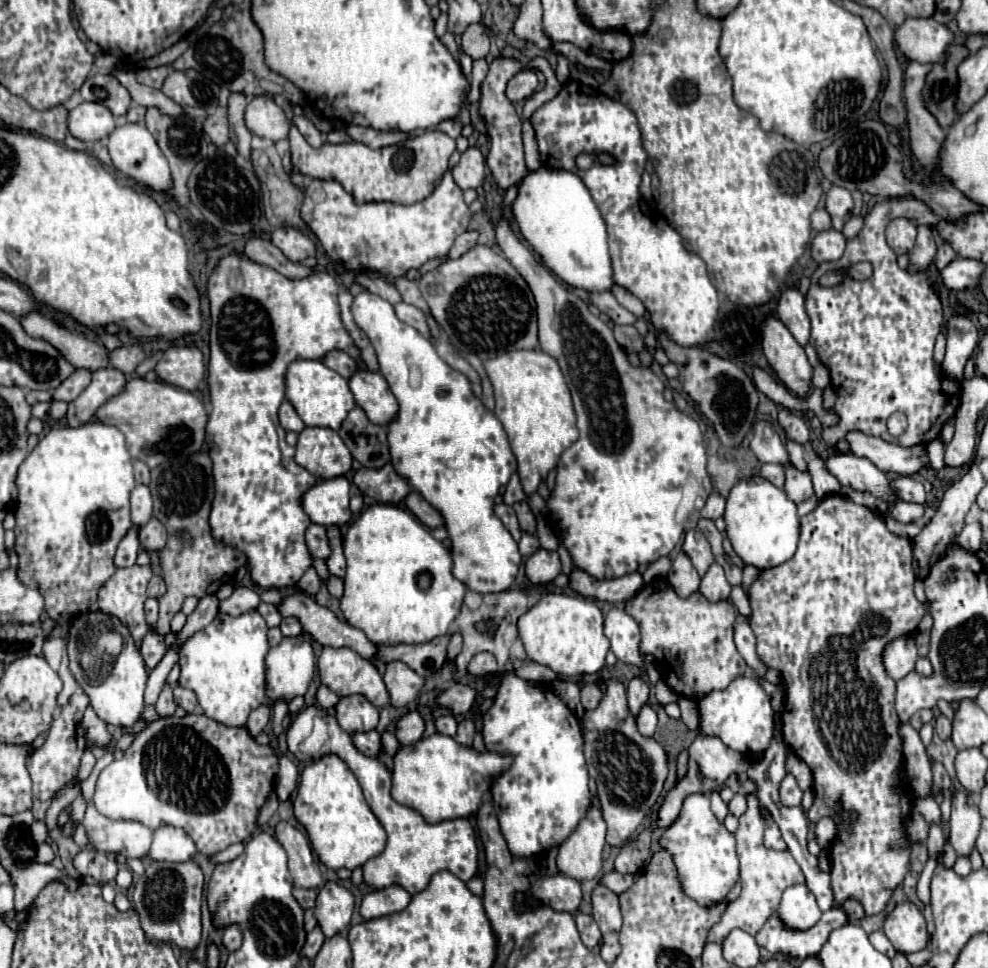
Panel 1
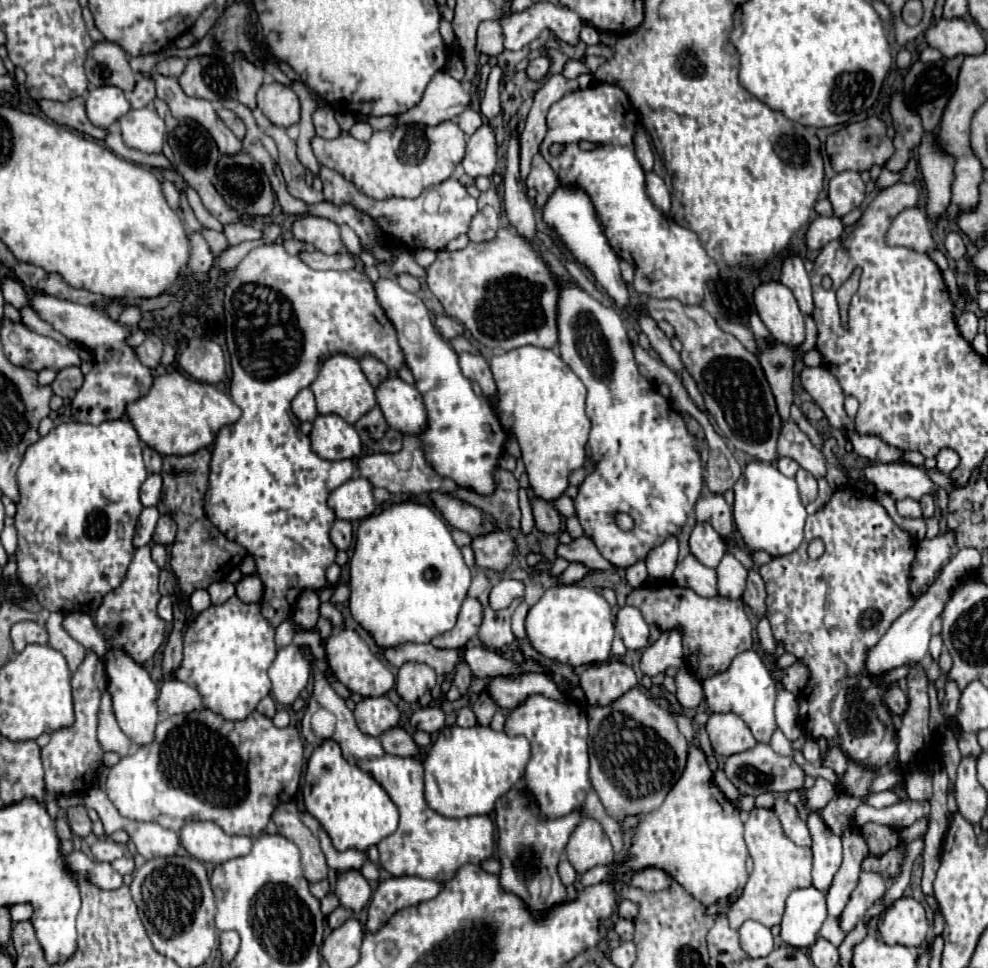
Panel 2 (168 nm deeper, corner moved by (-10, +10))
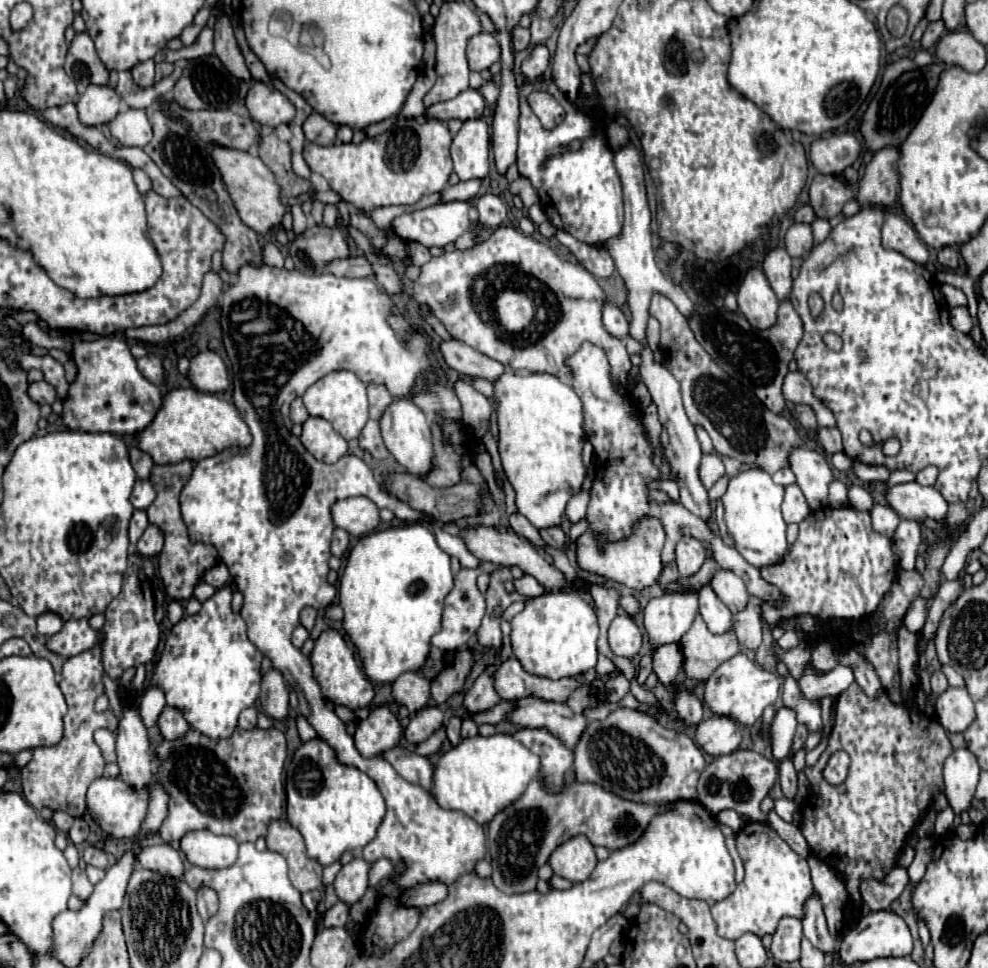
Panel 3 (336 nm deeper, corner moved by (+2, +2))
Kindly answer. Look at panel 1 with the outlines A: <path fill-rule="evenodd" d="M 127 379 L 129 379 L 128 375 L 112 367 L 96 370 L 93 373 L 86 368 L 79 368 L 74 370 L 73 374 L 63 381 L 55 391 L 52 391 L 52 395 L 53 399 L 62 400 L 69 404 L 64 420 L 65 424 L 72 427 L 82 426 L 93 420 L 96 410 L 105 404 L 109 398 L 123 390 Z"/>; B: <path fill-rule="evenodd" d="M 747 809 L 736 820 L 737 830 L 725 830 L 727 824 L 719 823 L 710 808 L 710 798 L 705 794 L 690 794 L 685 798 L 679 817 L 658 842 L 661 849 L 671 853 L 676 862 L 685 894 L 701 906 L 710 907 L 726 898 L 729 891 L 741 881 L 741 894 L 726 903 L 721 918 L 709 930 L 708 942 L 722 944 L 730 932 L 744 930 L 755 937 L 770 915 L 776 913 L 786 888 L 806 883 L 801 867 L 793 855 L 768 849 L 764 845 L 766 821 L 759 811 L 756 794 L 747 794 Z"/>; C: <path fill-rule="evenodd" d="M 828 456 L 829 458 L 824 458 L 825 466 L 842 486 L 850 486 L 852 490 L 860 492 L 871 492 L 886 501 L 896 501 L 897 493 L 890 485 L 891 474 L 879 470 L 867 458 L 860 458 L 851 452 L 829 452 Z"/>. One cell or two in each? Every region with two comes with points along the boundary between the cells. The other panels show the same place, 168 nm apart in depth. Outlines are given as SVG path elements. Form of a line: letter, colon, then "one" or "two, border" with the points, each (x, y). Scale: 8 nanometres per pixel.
A: two, border (92, 373), (90, 383), (68, 403)
B: two, border (733, 830), (736, 855), (740, 879)
C: one

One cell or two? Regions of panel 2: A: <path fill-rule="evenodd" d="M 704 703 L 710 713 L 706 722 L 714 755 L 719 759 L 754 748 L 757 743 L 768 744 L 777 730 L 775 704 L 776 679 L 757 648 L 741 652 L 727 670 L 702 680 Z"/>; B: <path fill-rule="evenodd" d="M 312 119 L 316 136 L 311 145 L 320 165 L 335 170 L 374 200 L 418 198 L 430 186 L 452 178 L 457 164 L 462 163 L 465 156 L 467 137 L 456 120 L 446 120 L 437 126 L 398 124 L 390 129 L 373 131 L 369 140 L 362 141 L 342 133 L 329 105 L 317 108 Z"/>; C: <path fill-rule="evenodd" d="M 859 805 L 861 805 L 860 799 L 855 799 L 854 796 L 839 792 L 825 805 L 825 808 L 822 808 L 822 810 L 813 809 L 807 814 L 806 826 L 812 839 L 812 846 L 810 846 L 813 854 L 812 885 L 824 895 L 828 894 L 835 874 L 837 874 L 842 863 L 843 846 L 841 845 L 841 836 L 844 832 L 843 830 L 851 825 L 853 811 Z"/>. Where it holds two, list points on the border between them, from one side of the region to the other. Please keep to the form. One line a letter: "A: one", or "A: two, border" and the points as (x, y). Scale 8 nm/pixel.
A: two, border (710, 713), (735, 713), (746, 723), (758, 742)
B: two, border (342, 134), (334, 138), (316, 135)
C: two, border (820, 810), (819, 812), (825, 824), (840, 836)

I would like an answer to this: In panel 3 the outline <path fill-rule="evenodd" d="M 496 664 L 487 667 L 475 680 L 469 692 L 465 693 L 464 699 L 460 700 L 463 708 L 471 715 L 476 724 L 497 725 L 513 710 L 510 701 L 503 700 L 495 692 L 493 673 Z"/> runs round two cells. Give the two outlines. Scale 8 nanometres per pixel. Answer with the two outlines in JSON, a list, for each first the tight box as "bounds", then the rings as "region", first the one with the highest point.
[{"bounds":[460,664,502,714],"region":[[[496,664],[487,667],[482,674],[475,680],[469,692],[465,693],[464,699],[460,700],[463,708],[470,714],[480,714],[487,712],[495,707],[502,699],[495,692],[493,684],[493,673],[495,673]]]},{"bounds":[472,700,513,725],"region":[[[501,700],[499,703],[495,705],[495,707],[491,708],[491,710],[487,710],[487,712],[480,712],[480,714],[472,714],[472,720],[475,720],[476,724],[493,724],[497,725],[502,720],[506,719],[506,716],[513,710],[513,705],[511,705],[510,701]]]}]

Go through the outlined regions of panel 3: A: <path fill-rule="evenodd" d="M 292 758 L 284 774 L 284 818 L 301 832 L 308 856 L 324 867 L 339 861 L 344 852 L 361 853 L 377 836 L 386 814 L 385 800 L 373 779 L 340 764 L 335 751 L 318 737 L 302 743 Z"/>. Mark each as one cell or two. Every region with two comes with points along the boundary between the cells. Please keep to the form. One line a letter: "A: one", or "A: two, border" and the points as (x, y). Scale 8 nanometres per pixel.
A: one

